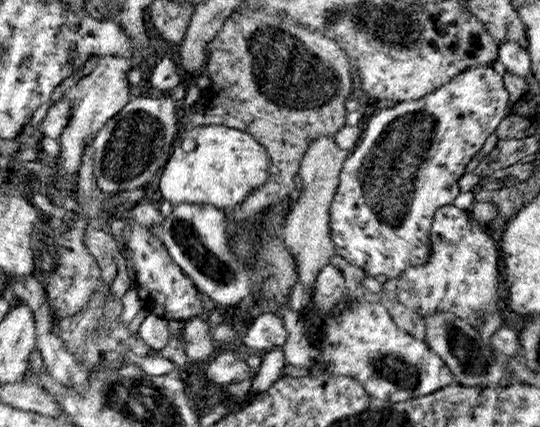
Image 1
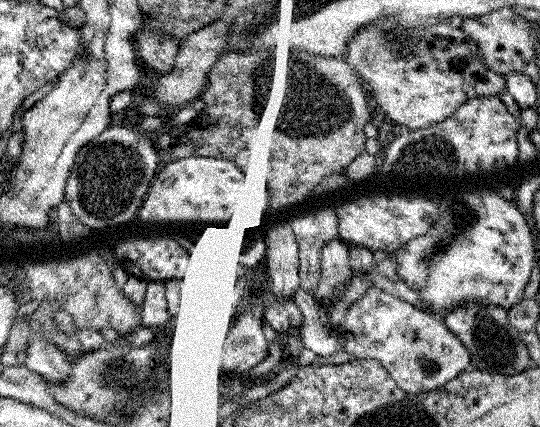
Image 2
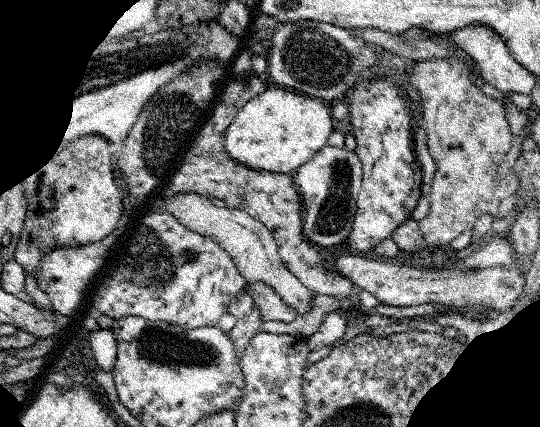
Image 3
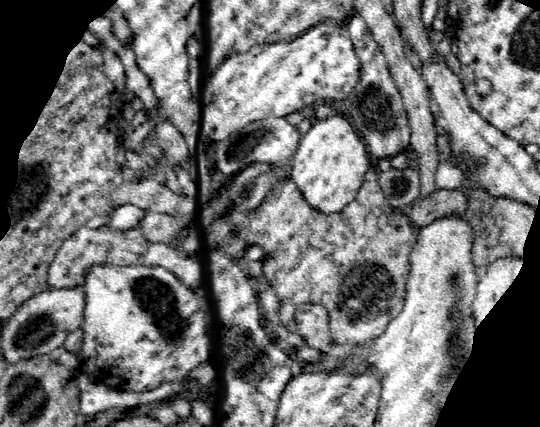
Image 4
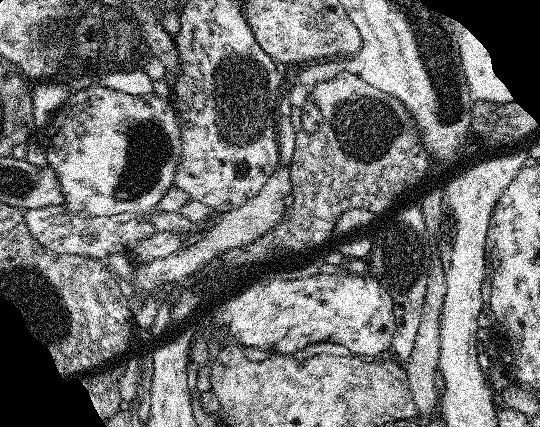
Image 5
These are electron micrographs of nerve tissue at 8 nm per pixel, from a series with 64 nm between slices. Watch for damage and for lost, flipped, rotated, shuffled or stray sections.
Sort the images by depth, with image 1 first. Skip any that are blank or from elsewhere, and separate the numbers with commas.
1, 2, 3, 5, 4

